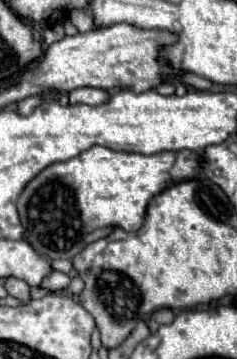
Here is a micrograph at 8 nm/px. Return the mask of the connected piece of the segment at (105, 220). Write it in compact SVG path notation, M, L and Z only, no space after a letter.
M91 146L89 150L81 152L79 156L67 162L55 162L47 166L25 186L17 202L19 218L25 228L25 238L35 248L35 252L39 252L49 260L57 258L71 260L77 252L81 252L81 248L113 232L115 226L123 230L141 228L149 200L173 182L199 176L199 170L201 170L201 156L191 150L159 152L145 156L131 152L115 152L105 146Z

